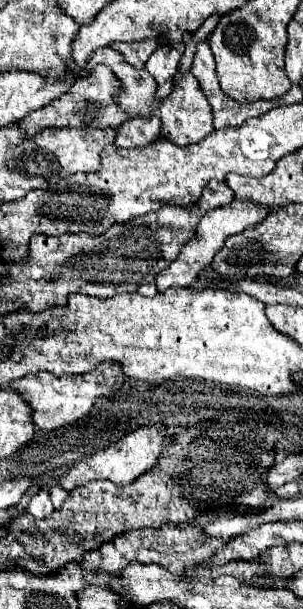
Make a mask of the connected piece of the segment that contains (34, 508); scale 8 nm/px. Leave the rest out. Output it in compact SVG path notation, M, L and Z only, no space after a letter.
M43 487L37 495L33 495L27 511L35 517L35 519L47 519L53 513L53 503L49 499L49 489Z

